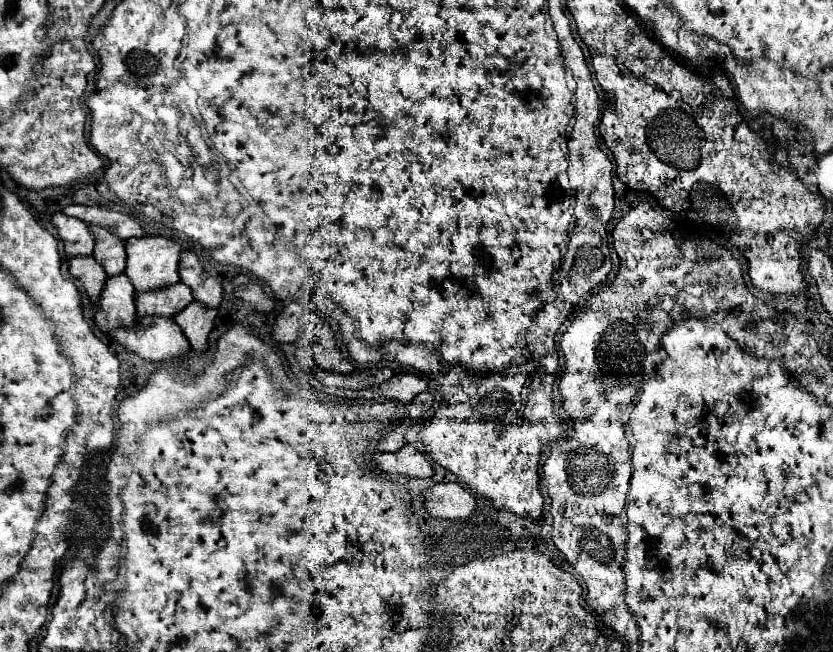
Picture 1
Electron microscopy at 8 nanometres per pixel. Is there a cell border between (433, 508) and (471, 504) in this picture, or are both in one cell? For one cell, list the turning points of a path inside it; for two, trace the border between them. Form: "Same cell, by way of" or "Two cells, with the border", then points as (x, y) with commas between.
Same cell, by way of (452, 508)

